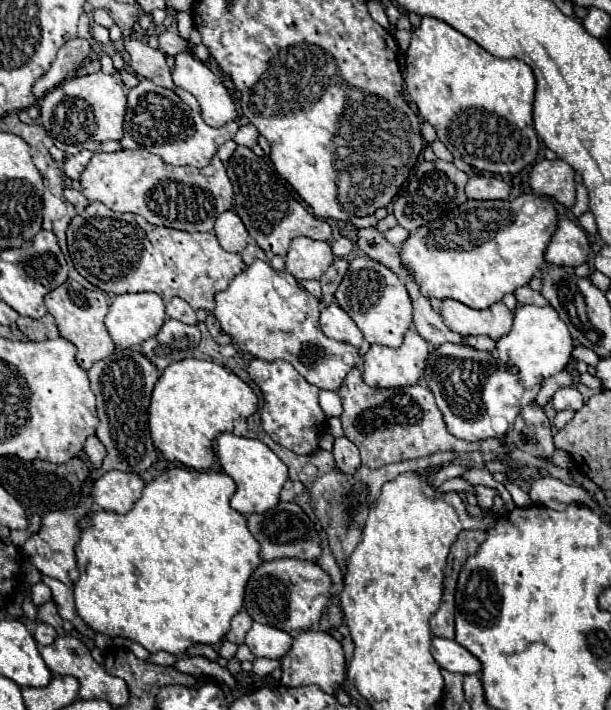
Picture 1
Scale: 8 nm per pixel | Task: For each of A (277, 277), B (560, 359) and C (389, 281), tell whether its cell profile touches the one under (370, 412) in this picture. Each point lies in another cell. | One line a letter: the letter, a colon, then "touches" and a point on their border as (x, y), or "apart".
A: touches (345, 377)
B: touches (443, 417)
C: apart

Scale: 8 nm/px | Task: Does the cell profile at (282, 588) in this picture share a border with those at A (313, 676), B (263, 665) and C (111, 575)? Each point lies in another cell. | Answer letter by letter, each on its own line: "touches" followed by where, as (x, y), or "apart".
A: touches (307, 629)
B: apart
C: touches (247, 583)

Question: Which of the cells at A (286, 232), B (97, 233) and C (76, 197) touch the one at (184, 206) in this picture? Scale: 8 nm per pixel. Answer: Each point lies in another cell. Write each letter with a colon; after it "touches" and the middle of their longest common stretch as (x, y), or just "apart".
A: touches (231, 184)
B: touches (147, 220)
C: touches (84, 196)

